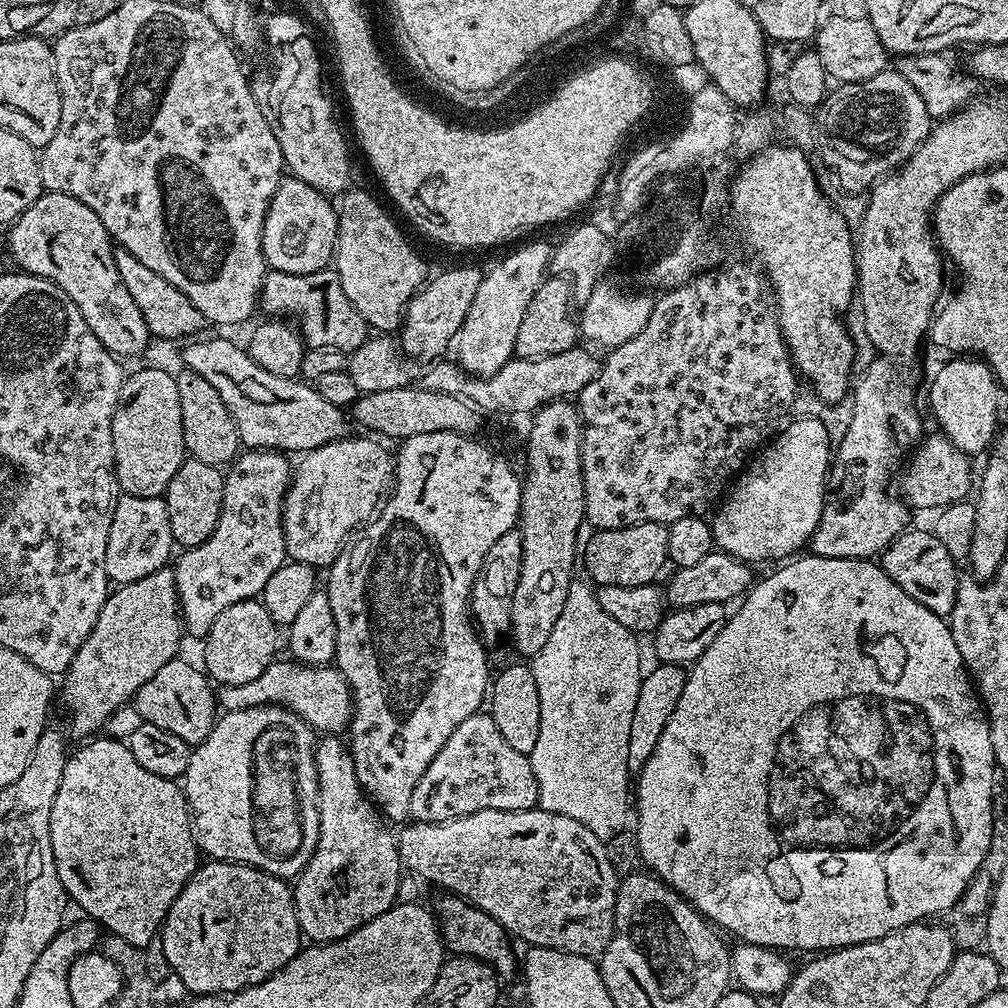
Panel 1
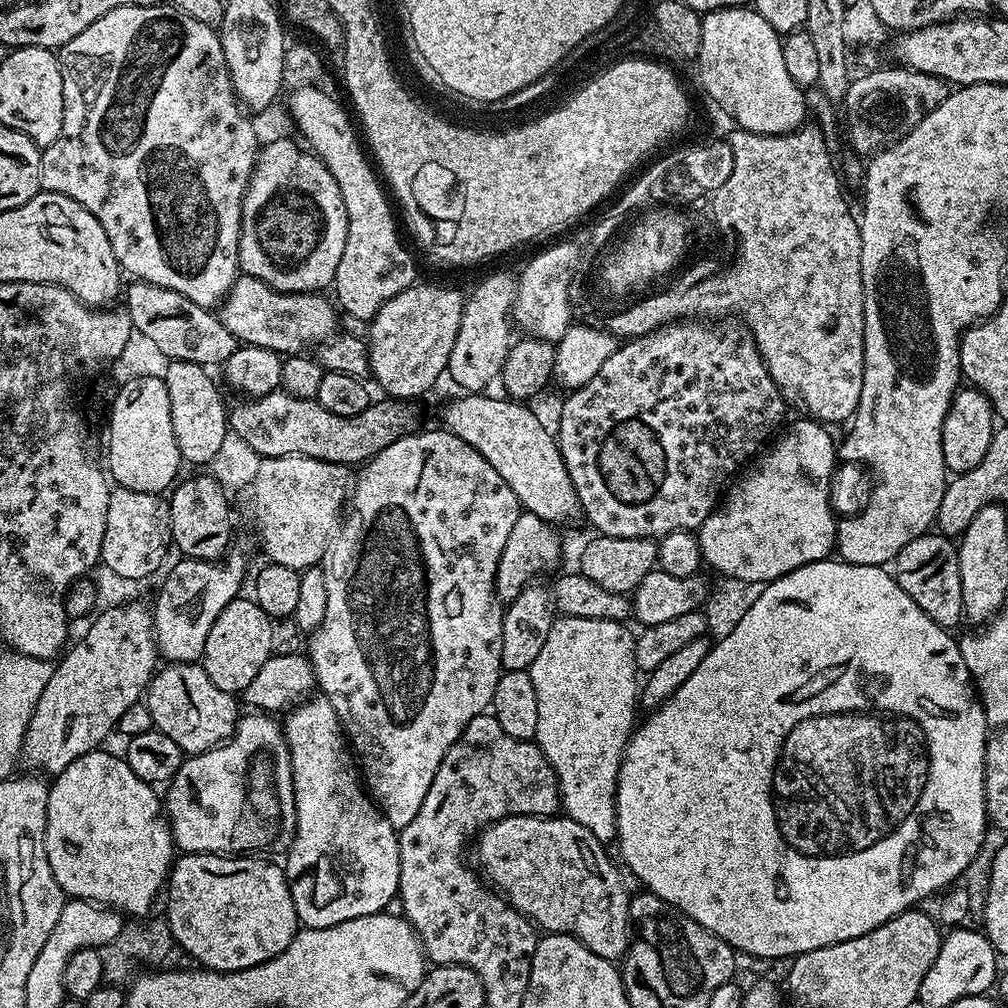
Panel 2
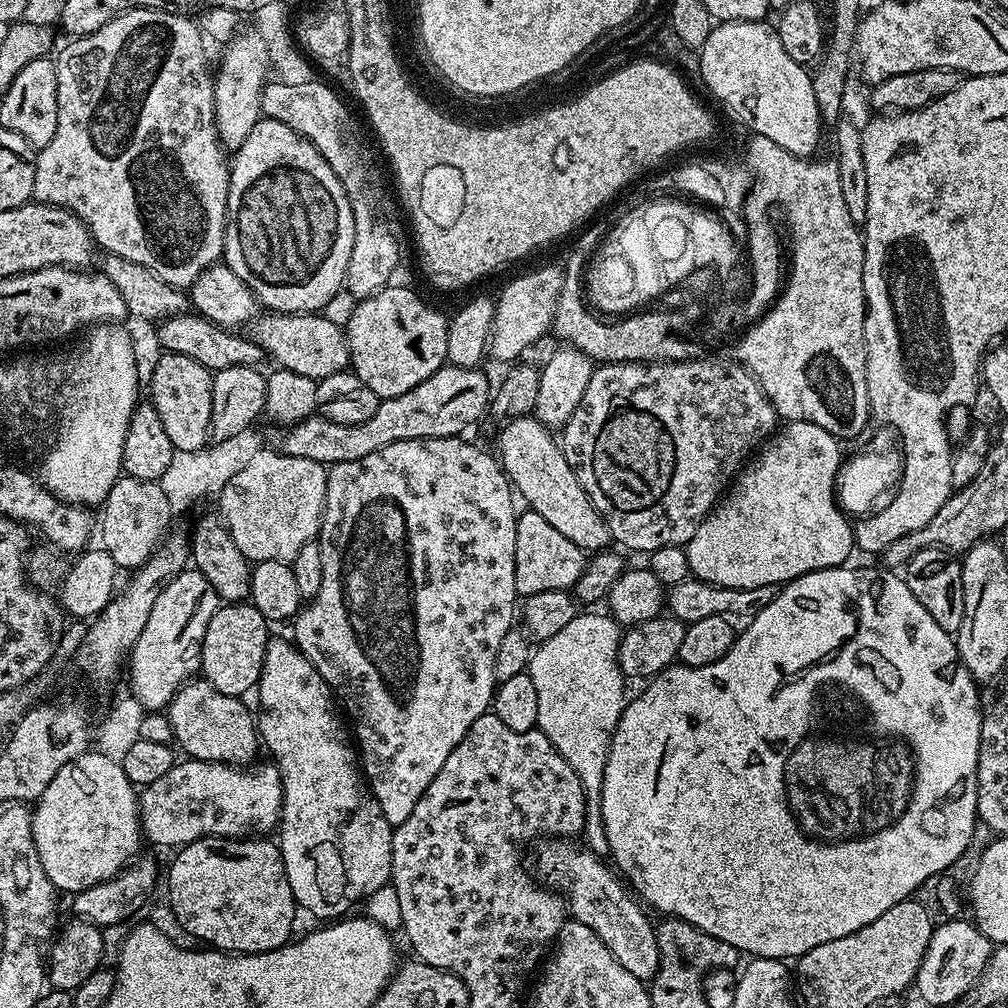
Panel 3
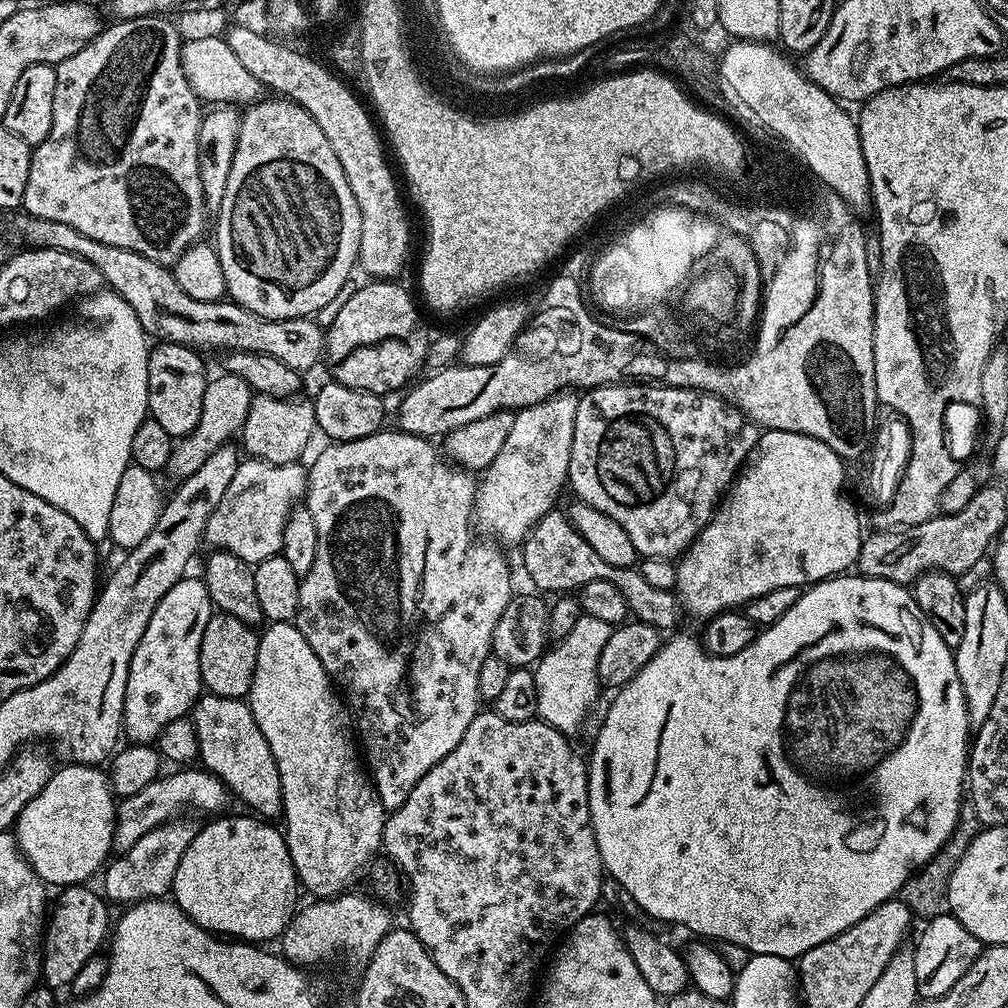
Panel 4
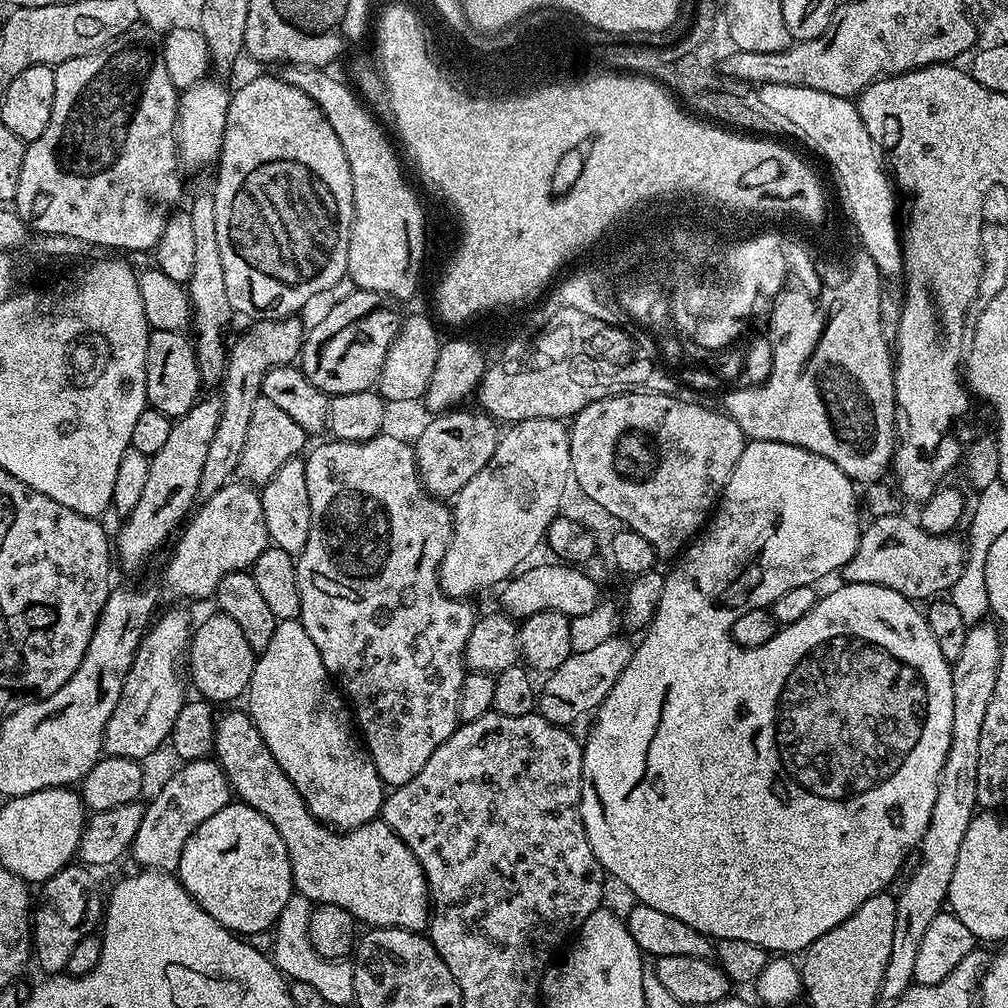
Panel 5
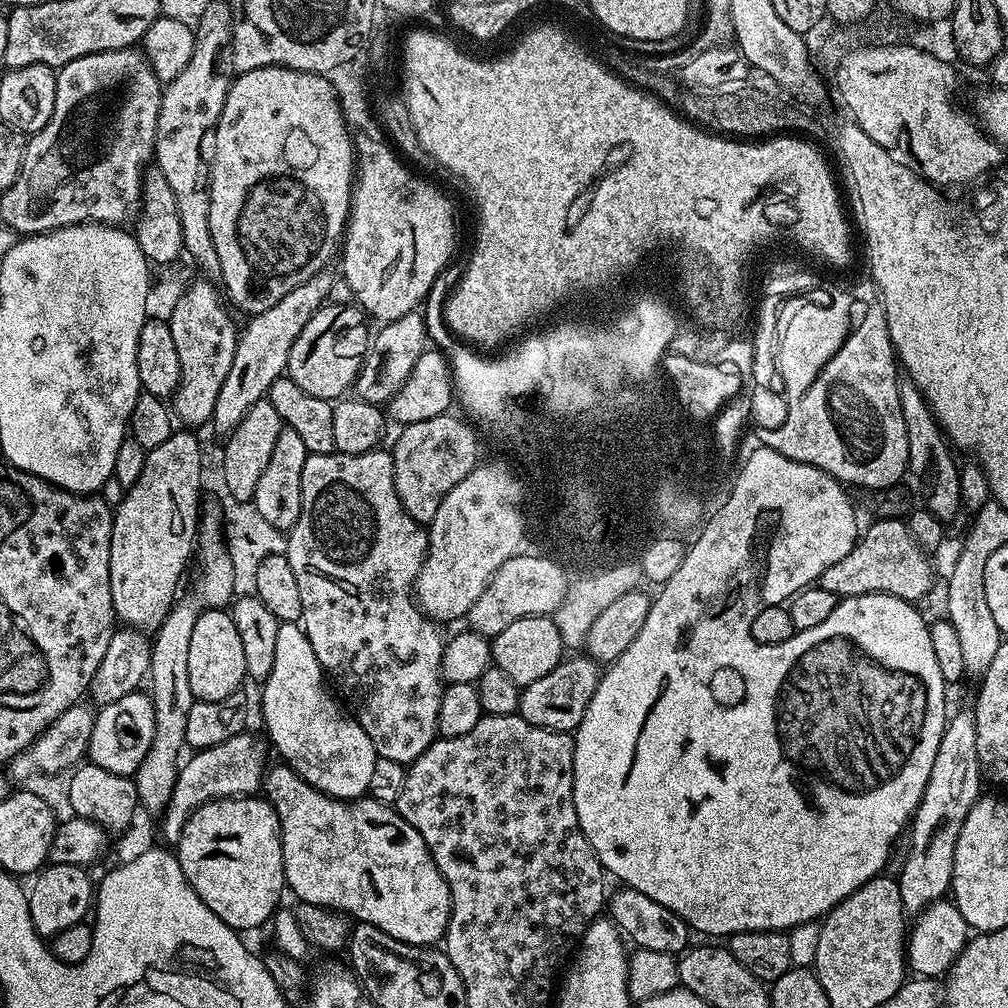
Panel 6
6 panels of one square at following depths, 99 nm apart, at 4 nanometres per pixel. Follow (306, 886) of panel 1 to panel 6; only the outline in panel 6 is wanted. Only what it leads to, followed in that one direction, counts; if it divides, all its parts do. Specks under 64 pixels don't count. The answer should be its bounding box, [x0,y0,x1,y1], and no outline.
[260,623,378,800]

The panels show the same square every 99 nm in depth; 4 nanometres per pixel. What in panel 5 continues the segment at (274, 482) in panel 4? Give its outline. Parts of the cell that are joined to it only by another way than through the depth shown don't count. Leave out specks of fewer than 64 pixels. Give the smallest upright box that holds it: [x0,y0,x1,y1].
[164,482,270,602]

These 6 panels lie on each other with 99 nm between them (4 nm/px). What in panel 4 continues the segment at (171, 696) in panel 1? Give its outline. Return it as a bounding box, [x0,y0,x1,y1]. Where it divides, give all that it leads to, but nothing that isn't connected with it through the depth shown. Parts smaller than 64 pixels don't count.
[190,694,284,818]

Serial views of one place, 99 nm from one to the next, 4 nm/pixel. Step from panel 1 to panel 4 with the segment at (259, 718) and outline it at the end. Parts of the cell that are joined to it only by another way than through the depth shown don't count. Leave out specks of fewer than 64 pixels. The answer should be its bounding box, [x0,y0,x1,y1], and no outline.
[112,766,230,854]

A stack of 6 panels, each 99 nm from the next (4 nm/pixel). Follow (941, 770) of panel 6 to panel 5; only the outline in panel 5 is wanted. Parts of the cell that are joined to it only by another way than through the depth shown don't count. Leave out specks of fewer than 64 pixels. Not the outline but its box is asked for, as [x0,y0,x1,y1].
[881,622,1001,1001]

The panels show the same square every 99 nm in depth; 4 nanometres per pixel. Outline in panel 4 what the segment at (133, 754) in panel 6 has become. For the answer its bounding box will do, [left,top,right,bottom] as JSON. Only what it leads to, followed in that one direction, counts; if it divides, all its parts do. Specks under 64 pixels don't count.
[124,578,214,745]

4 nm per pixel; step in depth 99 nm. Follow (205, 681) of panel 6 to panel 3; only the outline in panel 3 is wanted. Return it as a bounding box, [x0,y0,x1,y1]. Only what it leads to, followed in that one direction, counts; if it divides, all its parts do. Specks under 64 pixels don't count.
[200,602,270,697]

